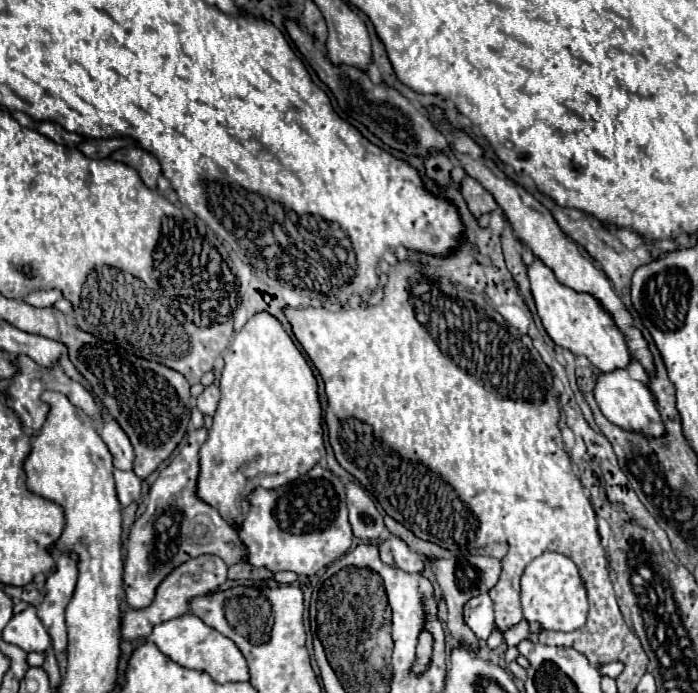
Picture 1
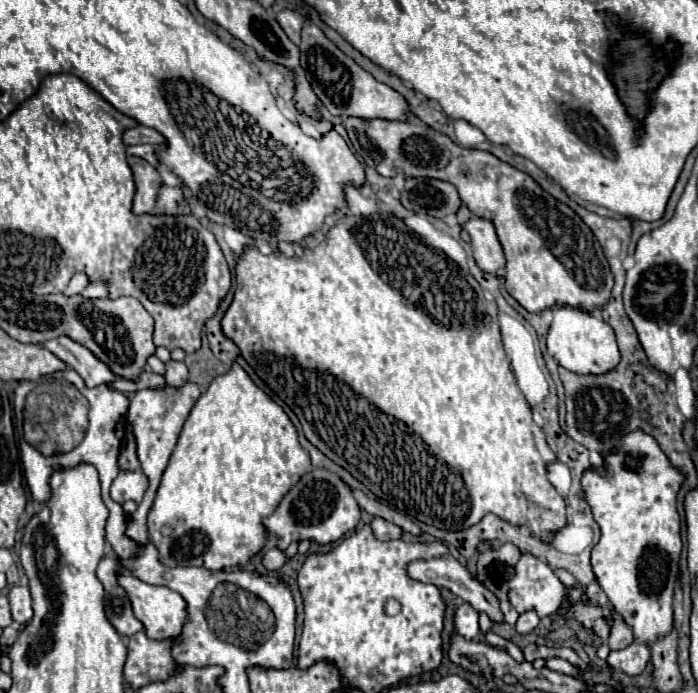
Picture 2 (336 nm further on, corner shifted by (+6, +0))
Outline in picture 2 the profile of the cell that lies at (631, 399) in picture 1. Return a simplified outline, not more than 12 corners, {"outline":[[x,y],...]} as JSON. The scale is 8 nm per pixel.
{"outline":[[553,307],[547,351],[577,375],[621,361],[613,329],[575,307]]}

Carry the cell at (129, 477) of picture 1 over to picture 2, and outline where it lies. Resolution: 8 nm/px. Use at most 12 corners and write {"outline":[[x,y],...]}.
{"outline":[[141,469],[121,471],[111,499],[141,503],[147,477]]}

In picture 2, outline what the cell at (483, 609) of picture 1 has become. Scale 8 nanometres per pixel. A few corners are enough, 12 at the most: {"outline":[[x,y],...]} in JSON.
{"outline":[[461,603],[455,631],[465,639],[479,635],[479,613]]}

